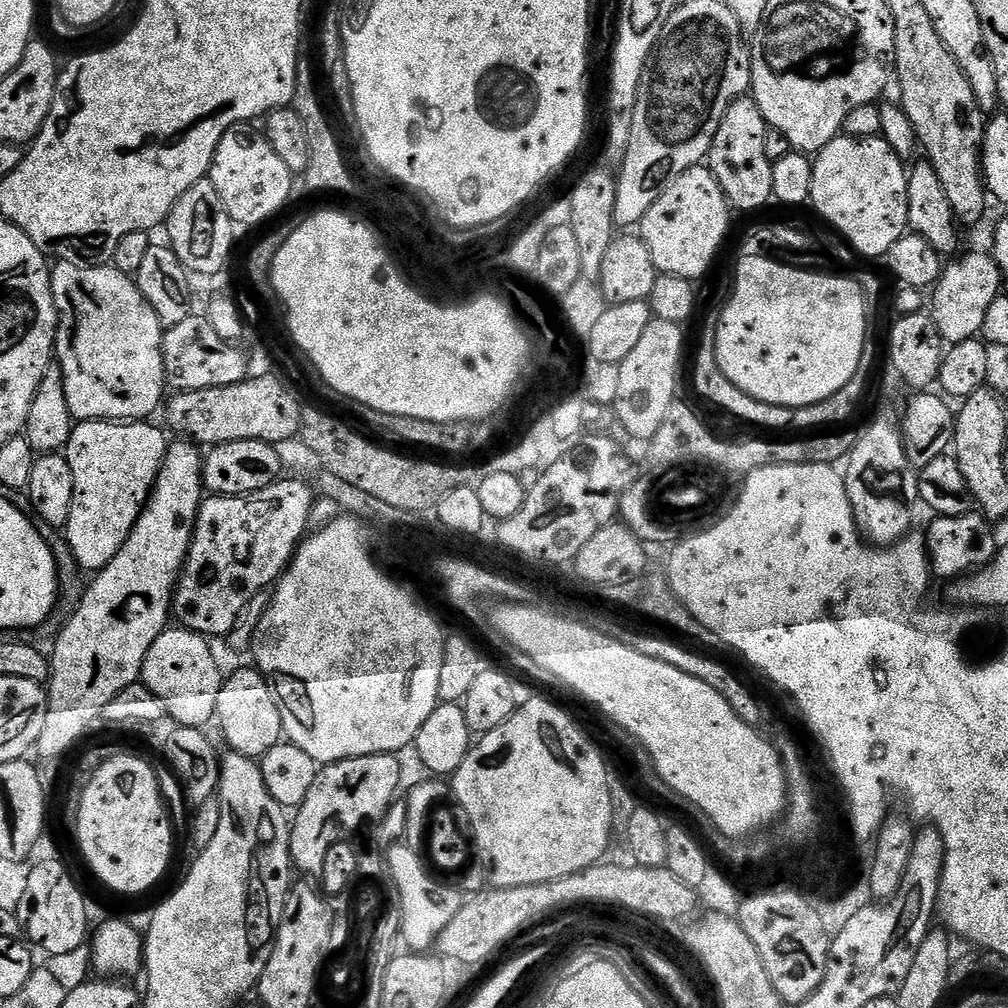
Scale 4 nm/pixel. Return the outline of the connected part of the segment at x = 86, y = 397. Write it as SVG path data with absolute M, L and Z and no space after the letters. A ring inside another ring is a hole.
M64 260L60 265L51 269L52 293L56 299L58 313L58 335L56 338L55 359L64 375L66 386L66 406L70 406L70 414L73 421L81 420L118 420L121 422L144 422L156 407L163 405L166 400L166 381L164 379L164 359L162 358L162 342L164 341L165 325L161 324L158 314L146 302L146 298L140 293L140 288L133 277L122 274L111 266L89 266L87 263L75 264L72 260Z

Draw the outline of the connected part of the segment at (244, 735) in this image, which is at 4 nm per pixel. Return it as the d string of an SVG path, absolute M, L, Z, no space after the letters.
M252 666L240 668L233 676L229 675L225 679L218 694L216 720L224 731L227 747L243 756L262 758L275 744L281 743L284 736L280 703L276 701L272 687L264 679L264 675Z

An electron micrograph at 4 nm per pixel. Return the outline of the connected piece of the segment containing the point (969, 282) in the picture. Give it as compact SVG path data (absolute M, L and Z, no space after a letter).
M987 251L984 252L972 252L969 256L954 261L949 268L947 265L931 289L930 315L934 326L938 326L938 334L944 339L945 345L977 339L982 333L982 322L986 322L986 314L994 298L1002 294L1000 268L996 264L996 258Z

